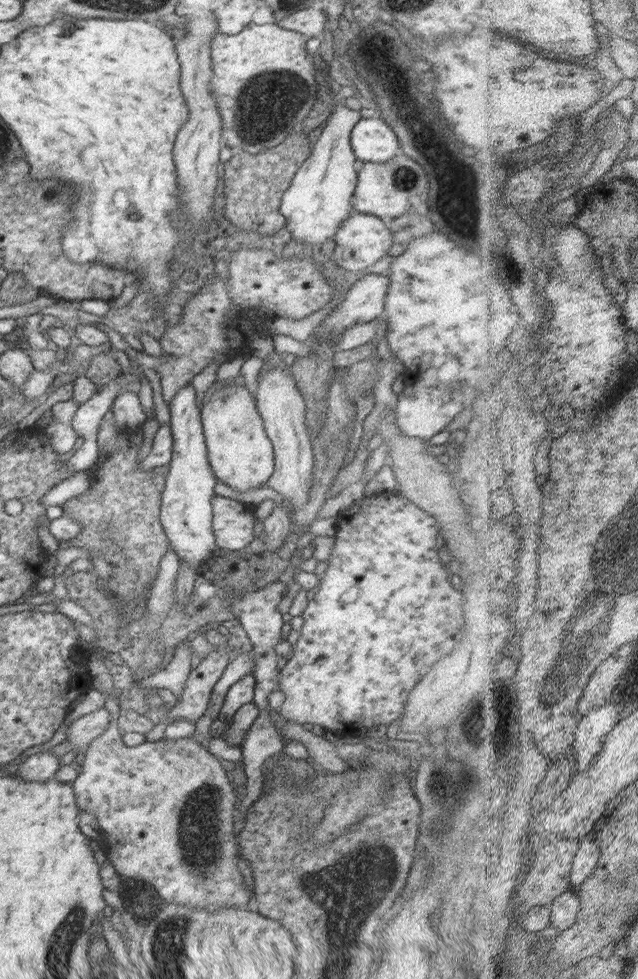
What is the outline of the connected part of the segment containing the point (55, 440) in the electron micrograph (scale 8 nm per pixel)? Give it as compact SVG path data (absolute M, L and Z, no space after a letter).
M68 400L60 402L51 408L52 420L43 432L49 436L53 449L62 454L63 457L70 455L81 442L80 436L72 426L72 419L78 411L79 404Z

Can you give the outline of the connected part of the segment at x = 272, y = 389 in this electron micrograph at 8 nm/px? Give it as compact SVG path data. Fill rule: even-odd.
M270 368L262 380L258 380L255 404L263 420L264 428L274 449L275 467L266 486L290 499L294 509L309 498L314 472L312 445L317 442L313 427L306 422L306 406L296 387L296 380L286 370Z

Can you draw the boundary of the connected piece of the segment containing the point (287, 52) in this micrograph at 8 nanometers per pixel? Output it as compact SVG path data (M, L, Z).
M265 23L258 25L247 24L238 34L218 34L211 40L211 58L213 66L213 77L211 88L218 100L238 100L242 88L262 72L276 72L286 70L300 74L312 92L316 94L316 73L314 63L310 59L306 48L306 41L309 38L293 30L286 30L279 24Z

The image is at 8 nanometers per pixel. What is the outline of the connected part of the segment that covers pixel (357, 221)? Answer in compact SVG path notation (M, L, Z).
M358 213L350 216L348 220L341 224L334 240L336 247L332 258L337 266L342 266L346 270L348 275L353 275L365 270L368 266L376 264L382 256L388 254L388 250L393 244L393 234L387 225L387 220L370 214Z

